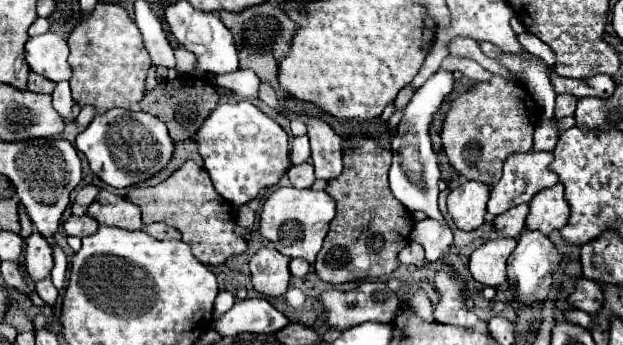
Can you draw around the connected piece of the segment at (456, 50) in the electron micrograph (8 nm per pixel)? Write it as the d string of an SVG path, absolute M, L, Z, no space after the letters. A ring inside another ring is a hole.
M455 37L449 45L449 53L453 57L467 57L477 61L479 65L483 65L487 71L497 73L501 69L501 63L495 63L495 59L491 61L489 57L485 57L485 53L479 49L479 43L475 39L467 39L467 37Z

